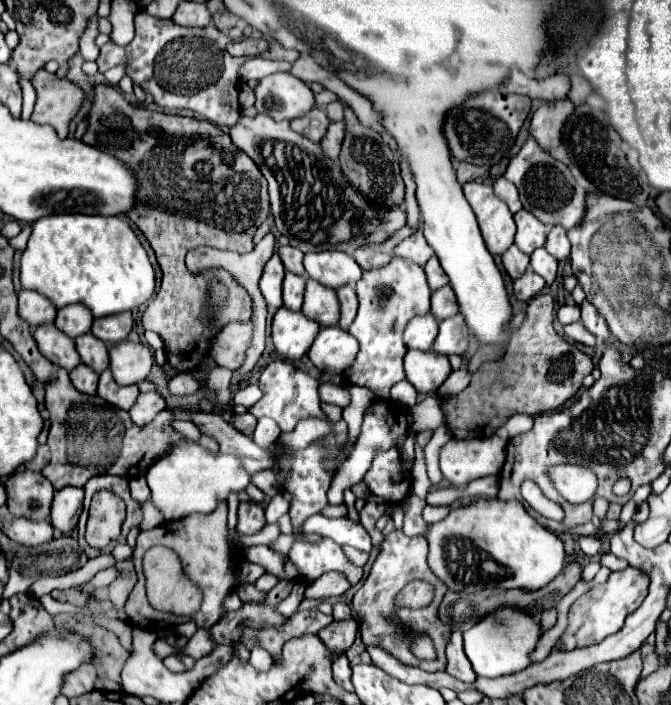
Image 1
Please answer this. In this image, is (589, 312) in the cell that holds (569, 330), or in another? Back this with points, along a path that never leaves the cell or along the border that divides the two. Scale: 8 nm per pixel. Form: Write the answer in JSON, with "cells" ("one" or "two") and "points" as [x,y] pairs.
{"cells":"two","points":[[581,321],[584,324],[584,327],[586,327],[586,329],[588,329],[588,331],[590,331],[592,335],[596,336],[598,345]]}

